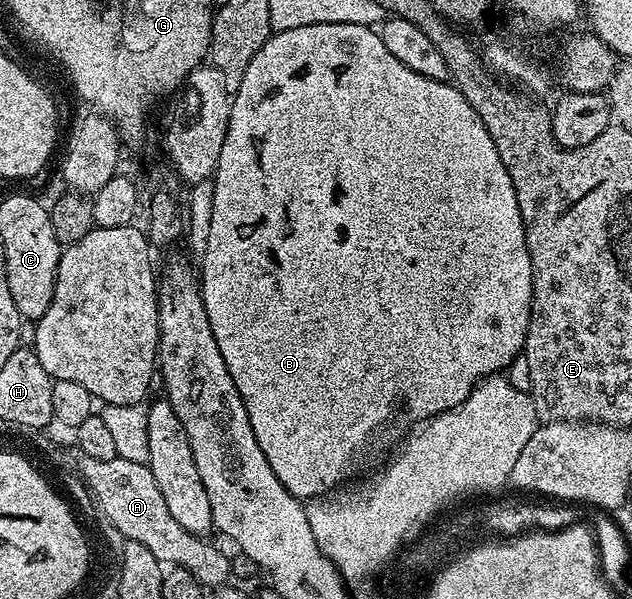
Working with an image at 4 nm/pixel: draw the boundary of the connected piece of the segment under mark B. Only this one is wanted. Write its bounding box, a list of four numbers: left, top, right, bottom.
[200,23,534,499]

